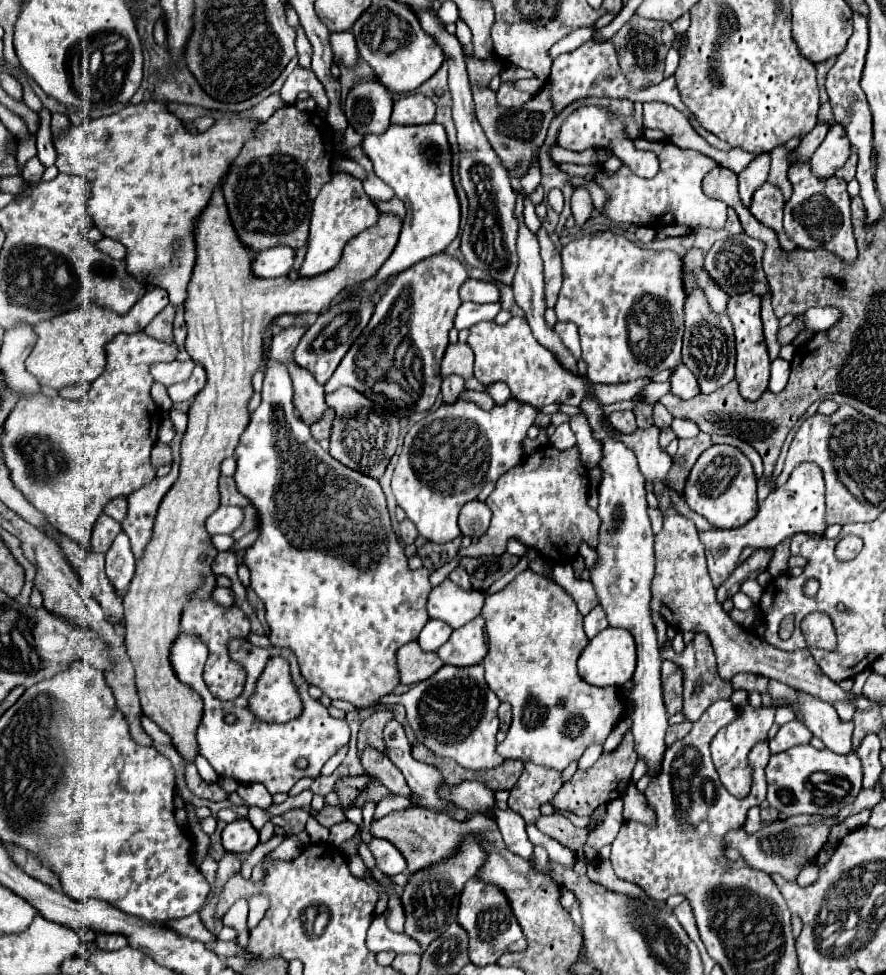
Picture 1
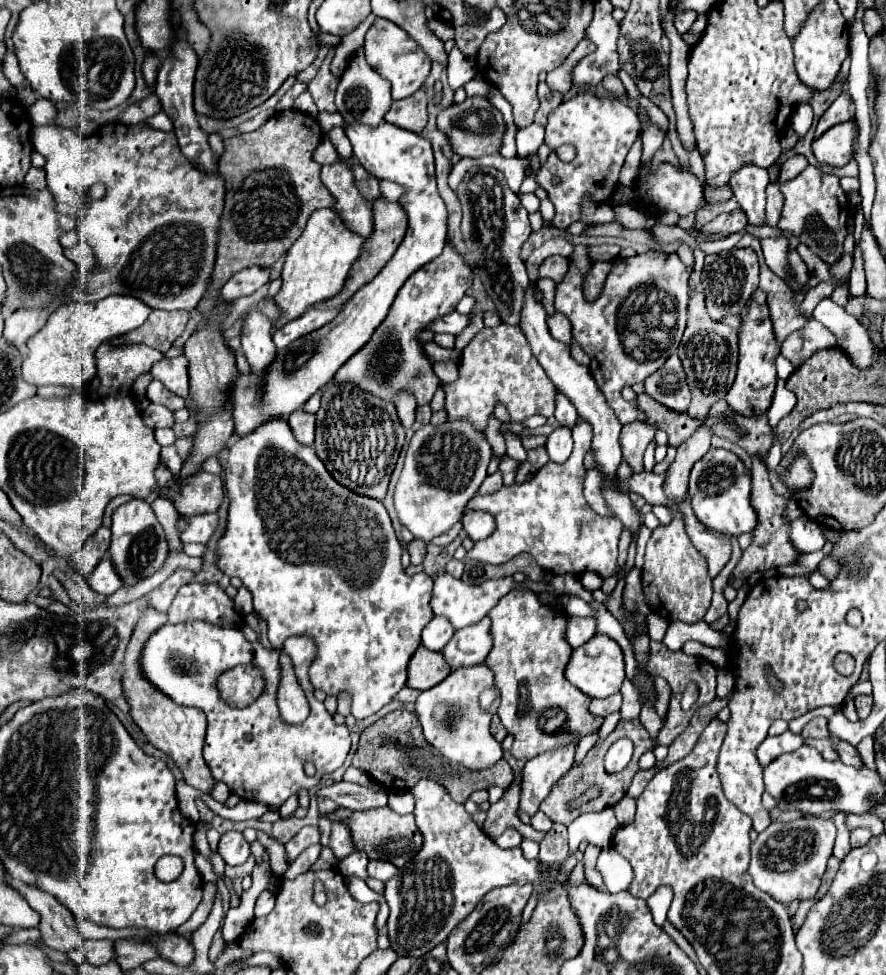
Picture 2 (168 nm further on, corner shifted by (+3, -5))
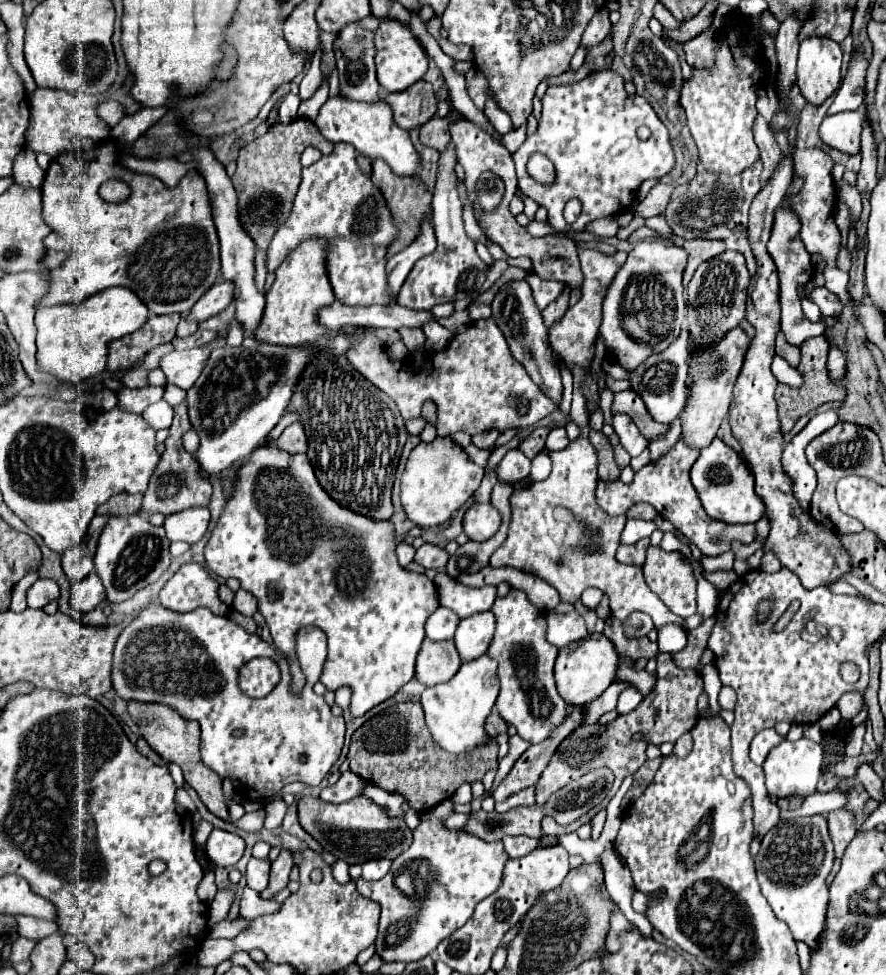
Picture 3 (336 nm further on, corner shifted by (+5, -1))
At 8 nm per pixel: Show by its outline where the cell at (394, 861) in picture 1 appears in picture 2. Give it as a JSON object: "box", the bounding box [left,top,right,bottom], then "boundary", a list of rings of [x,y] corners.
{"box":[367,861,397,881],"boundary":[[[369,861],[367,873],[369,873],[369,877],[375,877],[379,881],[389,881],[397,873],[397,867],[387,861]]]}

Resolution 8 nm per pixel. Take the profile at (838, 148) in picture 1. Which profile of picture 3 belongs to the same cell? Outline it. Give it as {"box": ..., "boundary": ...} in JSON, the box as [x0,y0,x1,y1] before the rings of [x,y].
{"box":[819,111,863,155],"boundary":[[[859,111],[851,113],[841,113],[841,115],[829,115],[823,119],[819,127],[819,137],[825,145],[847,153],[847,155],[857,155],[859,153],[859,143],[861,143],[861,123],[863,117]]]}

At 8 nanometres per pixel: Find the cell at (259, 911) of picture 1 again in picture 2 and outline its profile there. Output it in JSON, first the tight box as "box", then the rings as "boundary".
{"box":[255,891,275,917],"boundary":[[[263,891],[255,903],[255,917],[269,915],[273,911],[273,907],[275,907],[275,895],[271,891]]]}

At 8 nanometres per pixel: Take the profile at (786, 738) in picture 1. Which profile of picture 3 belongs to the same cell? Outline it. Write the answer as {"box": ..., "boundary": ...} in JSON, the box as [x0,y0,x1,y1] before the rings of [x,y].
{"box":[749,729,785,765],"boundary":[[[765,729],[765,731],[757,733],[755,739],[753,739],[753,743],[751,743],[751,753],[749,753],[751,761],[755,765],[763,765],[763,761],[769,755],[769,751],[773,747],[777,747],[781,741],[785,741],[785,737],[781,737],[775,729]]]}

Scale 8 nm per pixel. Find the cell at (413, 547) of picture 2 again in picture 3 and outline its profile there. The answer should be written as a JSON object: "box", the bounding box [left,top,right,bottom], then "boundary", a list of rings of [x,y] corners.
{"box":[415,543,450,569],"boundary":[[[424,543],[415,553],[415,562],[423,567],[431,567],[431,569],[441,569],[447,563],[447,557],[450,557],[441,551],[436,545]]]}

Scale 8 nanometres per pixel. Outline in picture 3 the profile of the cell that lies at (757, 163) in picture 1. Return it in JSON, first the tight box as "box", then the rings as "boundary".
{"box":[683,239,725,285],"boundary":[[[687,239],[683,243],[683,249],[689,253],[689,263],[685,269],[685,285],[691,281],[695,269],[699,267],[701,261],[719,255],[725,249],[725,241],[723,239]]]}

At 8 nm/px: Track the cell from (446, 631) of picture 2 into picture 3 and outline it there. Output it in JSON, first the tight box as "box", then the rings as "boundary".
{"box":[425,607,459,641],"boundary":[[[439,607],[425,623],[425,633],[431,641],[445,641],[445,639],[453,639],[453,633],[459,625],[457,615],[453,615],[453,611]]]}

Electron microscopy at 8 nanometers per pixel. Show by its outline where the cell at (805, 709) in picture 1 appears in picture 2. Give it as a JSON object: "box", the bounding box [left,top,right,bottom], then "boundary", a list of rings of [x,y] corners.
{"box":[831,739,865,767],"boundary":[[[831,739],[833,743],[835,743],[835,747],[837,747],[837,751],[839,751],[839,759],[843,761],[843,763],[847,763],[847,765],[851,765],[851,767],[865,767],[865,763],[861,761],[861,757],[859,757],[859,751],[855,749],[855,747],[851,747],[847,741],[843,741],[843,739]]]}

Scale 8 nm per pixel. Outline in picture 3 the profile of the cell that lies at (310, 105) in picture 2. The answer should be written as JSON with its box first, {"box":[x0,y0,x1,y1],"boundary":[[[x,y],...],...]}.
{"box":[299,45,323,100],"boundary":[[[321,45],[315,49],[315,53],[313,53],[313,57],[311,57],[311,67],[305,71],[305,77],[303,77],[303,81],[301,81],[301,85],[299,85],[299,97],[302,100],[307,100],[313,93],[315,93],[315,89],[321,85],[321,79],[323,79],[323,73],[321,73],[321,69],[319,69],[319,63],[321,63]]]}

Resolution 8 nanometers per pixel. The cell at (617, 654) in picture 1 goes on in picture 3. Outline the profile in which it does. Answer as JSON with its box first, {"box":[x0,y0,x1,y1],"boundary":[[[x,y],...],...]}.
{"box":[555,633,619,705],"boundary":[[[591,633],[589,637],[571,643],[559,651],[555,661],[555,681],[559,695],[571,705],[585,705],[597,699],[615,679],[619,669],[619,653],[603,633]]]}

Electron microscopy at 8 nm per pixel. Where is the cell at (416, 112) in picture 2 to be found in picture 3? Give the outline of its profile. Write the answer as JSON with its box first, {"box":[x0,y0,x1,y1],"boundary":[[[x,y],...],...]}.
{"box":[385,81,437,131],"boundary":[[[419,81],[401,93],[389,93],[385,103],[391,105],[395,123],[407,131],[427,123],[437,109],[433,87],[427,81]]]}

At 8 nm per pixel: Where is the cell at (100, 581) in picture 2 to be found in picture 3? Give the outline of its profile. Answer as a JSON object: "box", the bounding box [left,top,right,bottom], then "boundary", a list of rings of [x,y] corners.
{"box":[71,573,105,611],"boundary":[[[89,573],[85,579],[71,585],[71,607],[79,611],[91,611],[105,599],[105,587],[97,573]]]}

